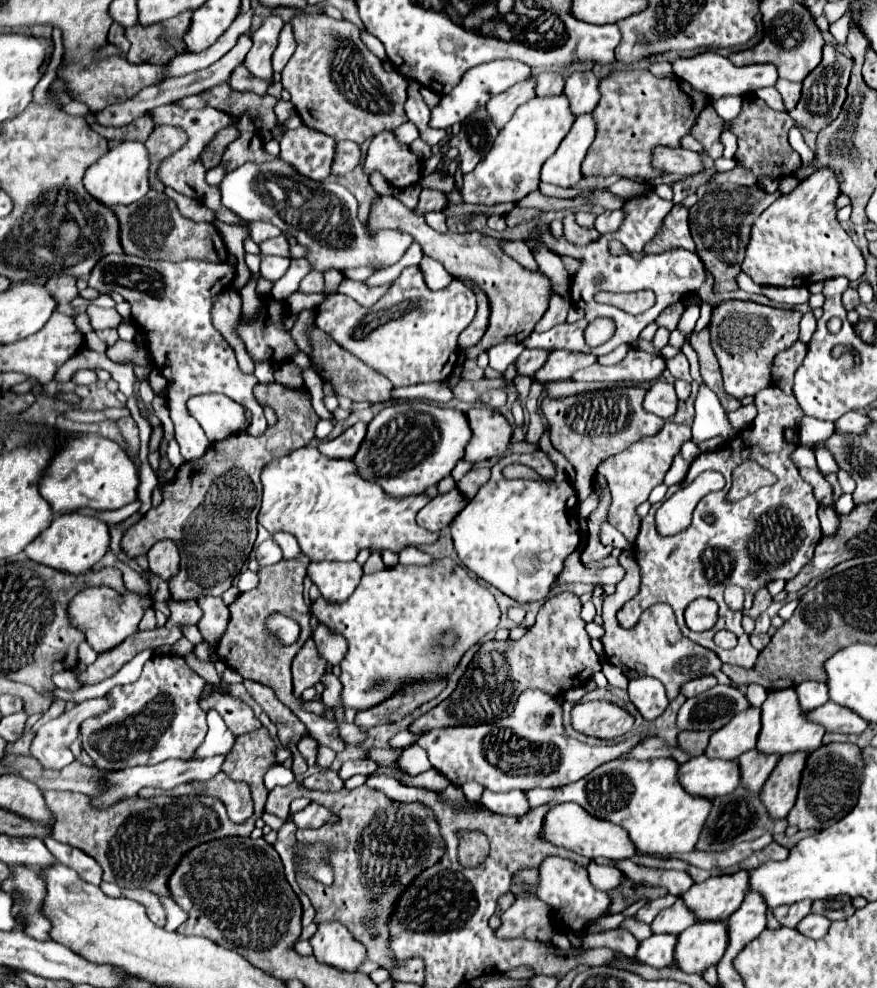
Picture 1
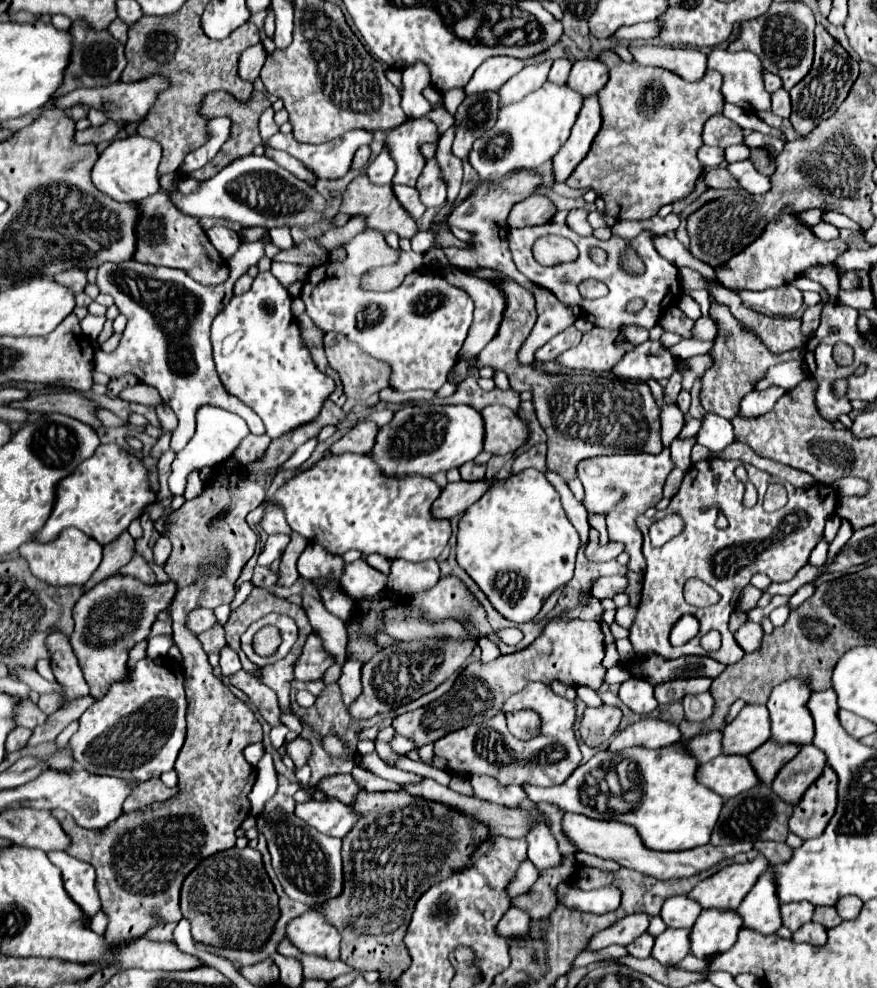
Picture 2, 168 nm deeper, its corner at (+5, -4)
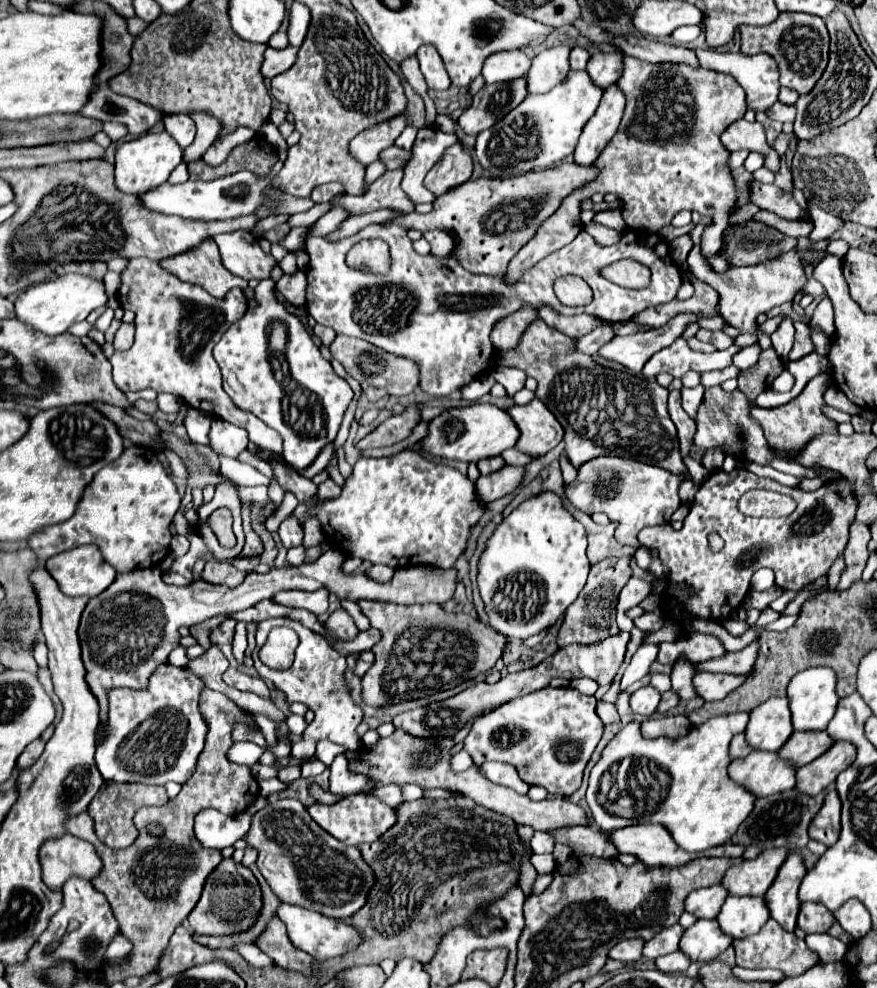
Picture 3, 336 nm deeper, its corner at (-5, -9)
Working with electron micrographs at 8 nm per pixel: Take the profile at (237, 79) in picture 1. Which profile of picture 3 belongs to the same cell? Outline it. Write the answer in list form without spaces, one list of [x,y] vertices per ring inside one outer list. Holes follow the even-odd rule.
[[[287,45],[285,49],[271,49],[267,47],[265,51],[265,61],[263,61],[263,67],[261,67],[261,73],[265,79],[273,79],[275,75],[287,71],[295,59],[297,59],[297,51],[293,45]]]

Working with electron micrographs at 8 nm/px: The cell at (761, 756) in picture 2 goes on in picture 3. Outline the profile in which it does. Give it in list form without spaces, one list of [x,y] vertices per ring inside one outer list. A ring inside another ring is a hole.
[[[795,731],[789,741],[779,749],[779,757],[783,759],[791,759],[797,767],[803,767],[807,763],[811,763],[811,759],[817,759],[819,755],[823,755],[835,741],[831,741],[831,737],[825,731]]]

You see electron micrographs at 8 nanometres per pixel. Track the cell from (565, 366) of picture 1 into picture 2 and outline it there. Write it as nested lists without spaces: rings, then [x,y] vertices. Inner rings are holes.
[[[593,328],[583,334],[583,340],[557,356],[557,364],[569,368],[573,372],[607,372],[611,370],[625,352],[633,350],[633,344],[625,342],[623,346],[615,346],[615,338],[619,332]]]

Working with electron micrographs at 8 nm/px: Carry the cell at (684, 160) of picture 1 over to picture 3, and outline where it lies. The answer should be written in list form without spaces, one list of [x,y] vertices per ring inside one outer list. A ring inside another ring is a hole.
[[[753,181],[751,203],[789,221],[809,221],[807,211],[793,199],[793,195],[779,189],[777,185],[763,185],[763,183]]]

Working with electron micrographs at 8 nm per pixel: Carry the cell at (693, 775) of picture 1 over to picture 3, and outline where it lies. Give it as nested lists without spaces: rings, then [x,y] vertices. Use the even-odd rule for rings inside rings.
[[[751,751],[743,759],[735,759],[729,765],[729,775],[739,785],[747,787],[757,797],[769,797],[795,787],[793,761],[781,759],[771,751]]]

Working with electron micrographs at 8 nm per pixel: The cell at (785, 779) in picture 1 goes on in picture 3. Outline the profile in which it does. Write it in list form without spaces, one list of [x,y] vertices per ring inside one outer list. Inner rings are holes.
[[[837,741],[821,757],[799,767],[797,771],[797,791],[807,795],[817,795],[835,783],[837,775],[851,765],[855,759],[855,745],[849,741]]]

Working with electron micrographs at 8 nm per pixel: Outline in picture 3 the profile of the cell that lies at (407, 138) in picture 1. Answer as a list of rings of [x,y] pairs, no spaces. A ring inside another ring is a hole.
[[[521,49],[493,53],[483,63],[483,77],[485,77],[485,83],[513,81],[517,77],[527,75],[529,67],[531,67],[531,59]]]

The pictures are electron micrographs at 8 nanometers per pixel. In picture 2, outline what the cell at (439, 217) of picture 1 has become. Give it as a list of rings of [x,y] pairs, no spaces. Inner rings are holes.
[[[393,186],[393,192],[397,196],[397,200],[401,202],[401,206],[415,218],[419,220],[425,214],[425,206],[419,200],[419,192],[411,186]]]

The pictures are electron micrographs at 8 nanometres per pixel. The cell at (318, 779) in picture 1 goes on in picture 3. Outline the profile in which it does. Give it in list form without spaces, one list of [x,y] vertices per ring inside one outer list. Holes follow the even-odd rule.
[[[387,785],[387,787],[375,789],[373,795],[379,797],[383,803],[387,803],[387,805],[391,805],[391,807],[399,807],[399,805],[405,803],[403,791],[401,791],[401,787],[397,787],[397,785]]]

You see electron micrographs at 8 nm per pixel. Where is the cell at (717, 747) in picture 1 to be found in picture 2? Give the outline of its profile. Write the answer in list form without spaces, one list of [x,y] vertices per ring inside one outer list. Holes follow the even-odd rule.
[[[747,704],[733,722],[723,728],[723,754],[751,754],[771,736],[769,712],[765,706]]]

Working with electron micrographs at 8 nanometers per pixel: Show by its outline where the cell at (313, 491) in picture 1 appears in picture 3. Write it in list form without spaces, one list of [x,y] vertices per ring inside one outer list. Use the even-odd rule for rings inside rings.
[[[403,449],[391,457],[361,457],[355,463],[353,475],[347,479],[339,499],[325,503],[317,501],[309,517],[319,517],[327,543],[345,555],[393,569],[407,565],[437,565],[449,569],[465,553],[471,527],[479,523],[483,513],[485,505],[477,497],[475,481],[455,467],[429,461],[427,455],[415,449]]]

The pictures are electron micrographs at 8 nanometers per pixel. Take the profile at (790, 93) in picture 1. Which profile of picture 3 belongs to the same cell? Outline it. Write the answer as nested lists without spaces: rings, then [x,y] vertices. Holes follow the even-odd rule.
[[[777,101],[771,109],[767,109],[767,117],[773,121],[781,121],[781,123],[795,121],[795,107],[789,107],[789,105],[783,105]]]

